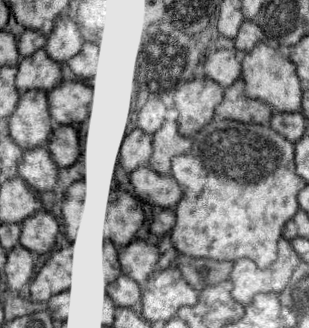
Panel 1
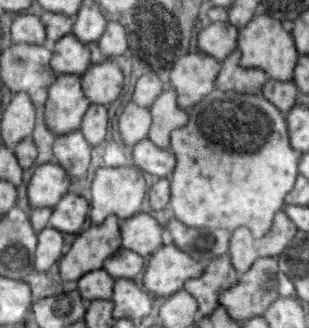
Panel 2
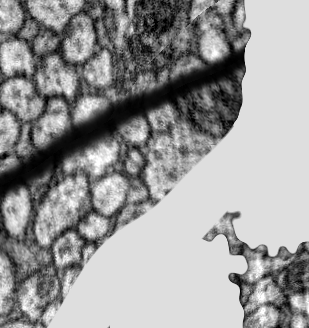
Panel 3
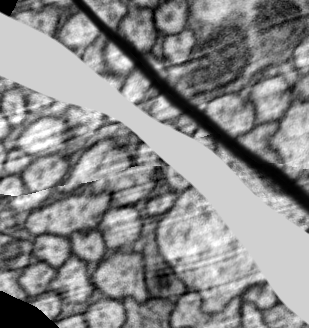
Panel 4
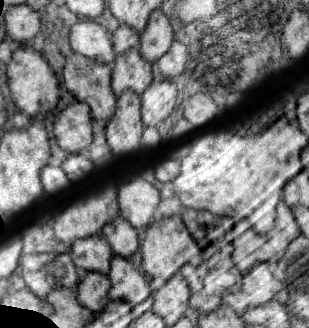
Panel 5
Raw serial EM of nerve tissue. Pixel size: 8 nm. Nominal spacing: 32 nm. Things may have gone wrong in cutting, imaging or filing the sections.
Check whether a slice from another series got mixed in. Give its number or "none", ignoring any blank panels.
none

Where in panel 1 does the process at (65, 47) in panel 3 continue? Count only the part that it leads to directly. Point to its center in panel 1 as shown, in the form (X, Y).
(66, 39)

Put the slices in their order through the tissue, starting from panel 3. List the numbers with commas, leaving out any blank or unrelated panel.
3, 5, 1, 4, 2

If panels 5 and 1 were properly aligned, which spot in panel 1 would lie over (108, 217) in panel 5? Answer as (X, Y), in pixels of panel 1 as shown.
(111, 278)

